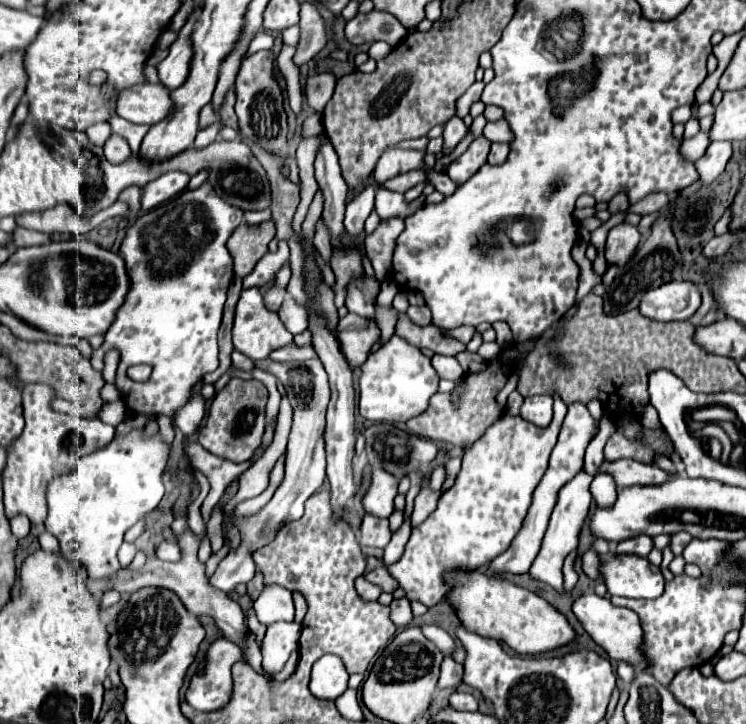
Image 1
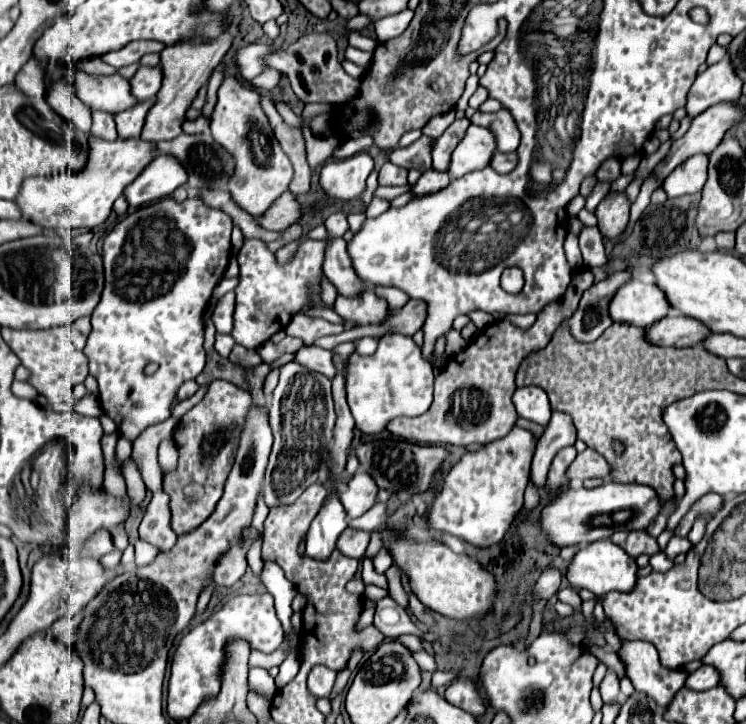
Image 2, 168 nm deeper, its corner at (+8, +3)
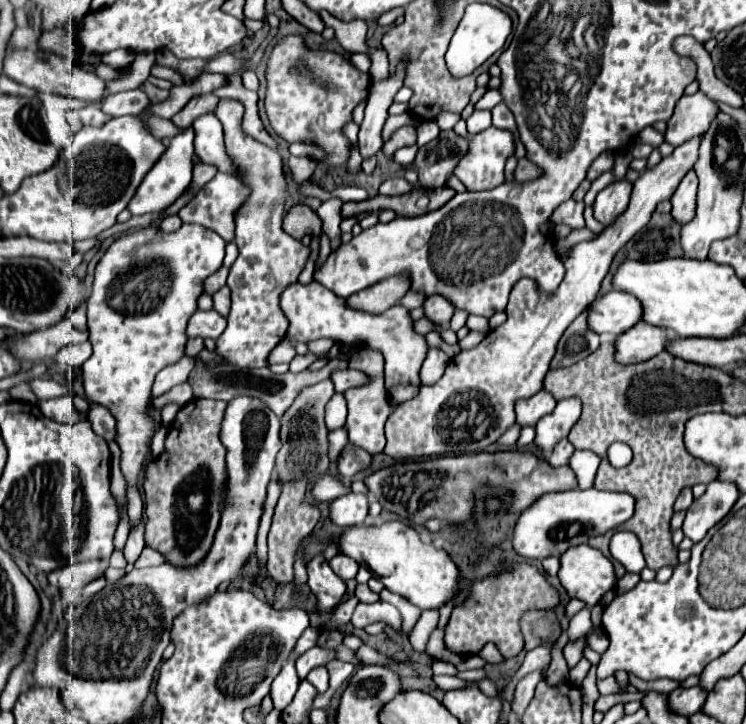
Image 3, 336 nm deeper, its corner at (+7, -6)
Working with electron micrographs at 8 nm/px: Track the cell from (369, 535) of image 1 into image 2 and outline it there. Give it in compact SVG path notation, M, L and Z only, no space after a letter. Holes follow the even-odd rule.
M346 528L342 532L342 536L338 538L338 544L336 548L342 550L342 554L350 556L350 558L356 558L356 560L362 560L366 548L368 548L368 542L370 542L370 532L364 532L364 530L354 530L354 528Z

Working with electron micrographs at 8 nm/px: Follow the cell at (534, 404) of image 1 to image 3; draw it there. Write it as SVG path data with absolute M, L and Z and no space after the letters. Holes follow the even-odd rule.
M541 389L539 393L535 393L533 397L529 399L523 399L523 401L517 401L515 405L515 411L517 411L517 423L521 427L525 425L535 425L543 415L551 413L555 409L557 401L553 399L551 393L547 393L545 389Z

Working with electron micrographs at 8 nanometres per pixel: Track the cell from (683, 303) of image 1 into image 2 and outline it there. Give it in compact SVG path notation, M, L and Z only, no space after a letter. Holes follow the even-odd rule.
M632 280L632 282L624 284L620 288L620 292L616 292L614 302L610 302L610 316L612 316L612 320L614 322L634 324L634 326L656 324L658 320L668 316L670 310L672 310L672 304L668 302L666 296L662 296L662 290L656 284L644 284L640 280Z

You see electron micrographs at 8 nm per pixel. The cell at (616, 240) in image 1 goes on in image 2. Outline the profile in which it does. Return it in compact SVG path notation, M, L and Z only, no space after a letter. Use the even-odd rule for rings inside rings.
M608 194L596 208L598 230L604 238L618 238L628 226L630 202L624 194Z

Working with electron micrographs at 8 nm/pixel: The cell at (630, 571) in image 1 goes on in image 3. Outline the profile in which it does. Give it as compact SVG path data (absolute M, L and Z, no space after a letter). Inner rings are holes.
M591 545L569 547L561 555L561 567L557 577L569 597L585 601L589 607L601 601L601 597L615 589L615 573L611 561Z

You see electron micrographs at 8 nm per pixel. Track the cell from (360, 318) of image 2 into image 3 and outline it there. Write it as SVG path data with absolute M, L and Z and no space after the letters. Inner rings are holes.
M409 273L387 277L347 299L353 309L363 309L371 313L383 313L387 307L395 305L411 287Z

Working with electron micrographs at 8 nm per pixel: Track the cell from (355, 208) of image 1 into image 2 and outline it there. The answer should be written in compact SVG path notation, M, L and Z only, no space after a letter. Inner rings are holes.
M368 152L356 154L346 160L328 162L320 172L320 184L326 194L342 202L352 202L366 190L366 178L370 176L372 166L374 162Z

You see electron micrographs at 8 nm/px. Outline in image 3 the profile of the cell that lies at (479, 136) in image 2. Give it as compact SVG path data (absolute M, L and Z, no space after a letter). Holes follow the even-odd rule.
M489 127L471 139L469 153L459 161L455 175L467 191L485 191L501 185L505 161L515 155L515 139L507 129Z

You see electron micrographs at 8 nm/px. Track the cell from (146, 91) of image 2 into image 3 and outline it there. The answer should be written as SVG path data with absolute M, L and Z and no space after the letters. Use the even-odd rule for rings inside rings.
M141 89L109 95L101 103L101 111L109 117L123 117L123 115L139 115L149 105L147 95Z

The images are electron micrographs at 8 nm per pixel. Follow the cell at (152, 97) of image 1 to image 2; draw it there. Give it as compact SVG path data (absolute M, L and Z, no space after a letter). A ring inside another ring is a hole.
M69 71L66 78L76 84L78 98L84 104L88 104L92 110L118 114L138 104L138 98L132 94L130 82L118 74L88 76L86 72Z

